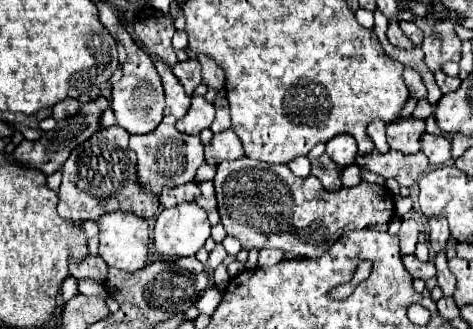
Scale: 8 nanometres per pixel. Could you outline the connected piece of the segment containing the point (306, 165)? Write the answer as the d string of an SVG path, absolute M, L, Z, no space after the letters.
M307 156L295 158L288 163L288 167L297 177L305 178L311 173L311 163Z

